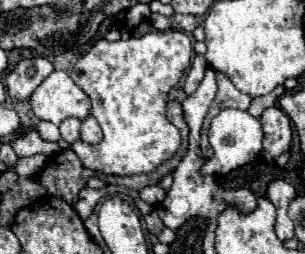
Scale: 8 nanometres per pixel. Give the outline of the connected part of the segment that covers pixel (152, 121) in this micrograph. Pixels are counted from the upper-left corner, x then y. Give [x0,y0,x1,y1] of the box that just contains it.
[58,31,192,175]

